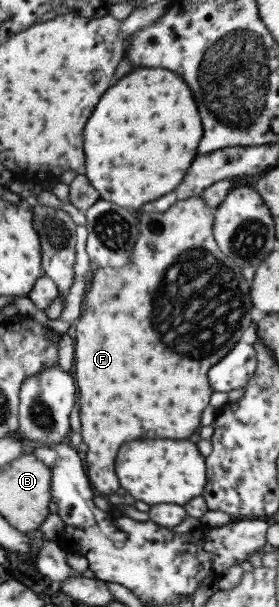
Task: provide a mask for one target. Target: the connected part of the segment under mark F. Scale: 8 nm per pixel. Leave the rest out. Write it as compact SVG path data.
M190 196L186 199L174 202L164 213L138 212L139 235L132 246L128 261L122 267L93 267L88 279L88 289L83 294L86 308L80 311L79 318L72 323L71 336L73 339L73 359L74 373L71 373L76 386L78 387L78 405L82 405L82 415L80 406L78 407L78 417L80 422L81 441L87 445L87 451L82 454L85 474L94 489L95 494L107 496L113 494L118 489L118 481L112 469L112 461L116 455L116 449L124 441L132 439L154 439L154 437L190 437L196 427L200 425L200 413L208 405L210 397L210 387L206 381L206 371L212 367L232 345L240 339L242 331L250 325L250 297L248 297L248 281L242 279L240 269L234 265L215 245L212 236L212 222L214 220L212 211L201 196Z

